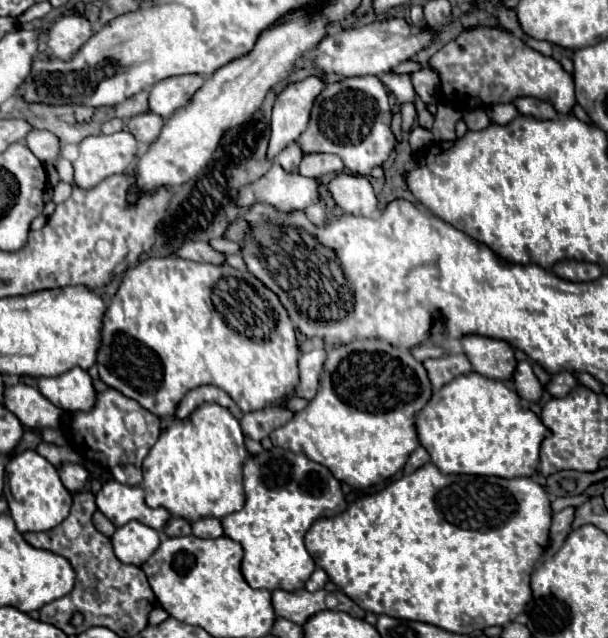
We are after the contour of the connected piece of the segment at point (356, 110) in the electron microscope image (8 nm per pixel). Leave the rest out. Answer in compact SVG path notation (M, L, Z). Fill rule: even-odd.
M374 75L348 77L338 83L330 83L322 89L310 111L310 123L298 137L302 153L334 153L342 157L344 165L354 173L368 177L374 167L380 167L394 149L394 137L390 133L390 101L388 93Z

